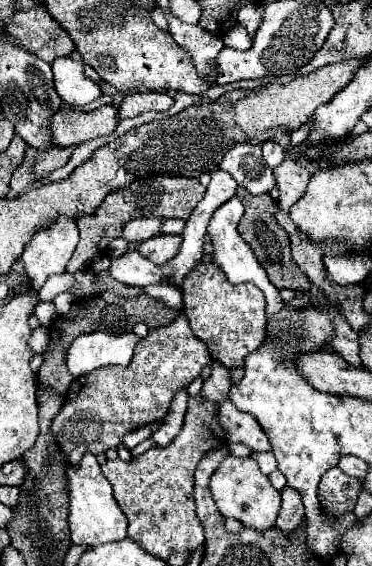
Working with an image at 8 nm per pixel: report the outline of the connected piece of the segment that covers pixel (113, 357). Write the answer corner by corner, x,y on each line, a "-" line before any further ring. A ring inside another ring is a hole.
87,333
83,335
83,373
107,365
127,367
139,337
135,333
109,335
109,333

